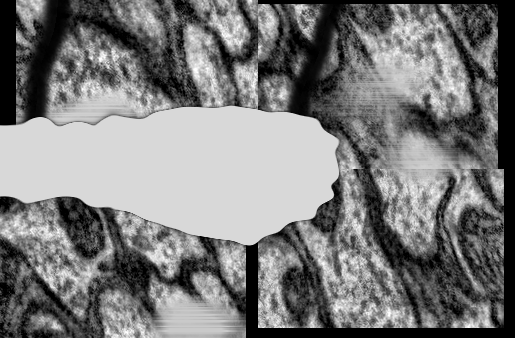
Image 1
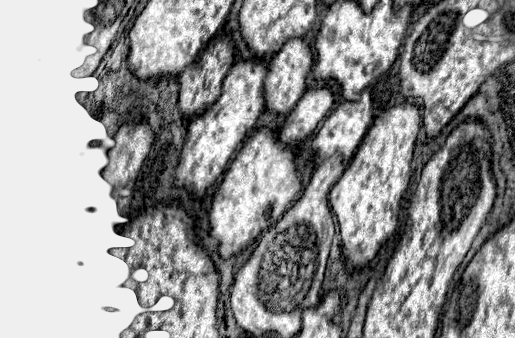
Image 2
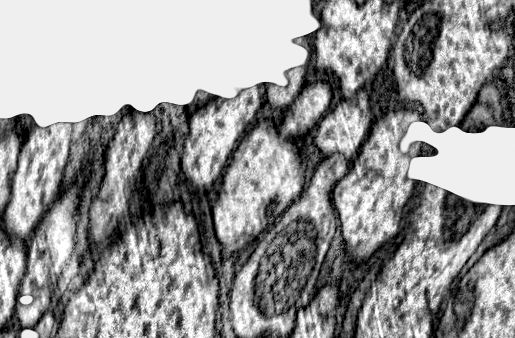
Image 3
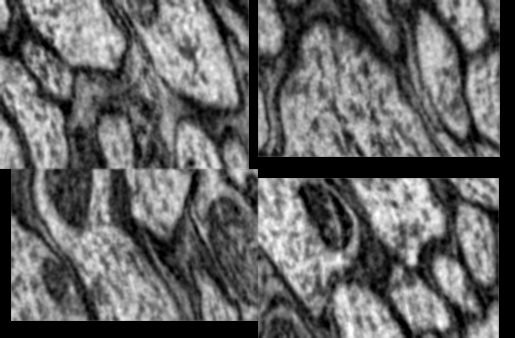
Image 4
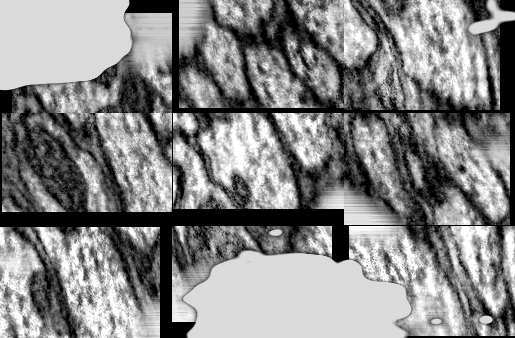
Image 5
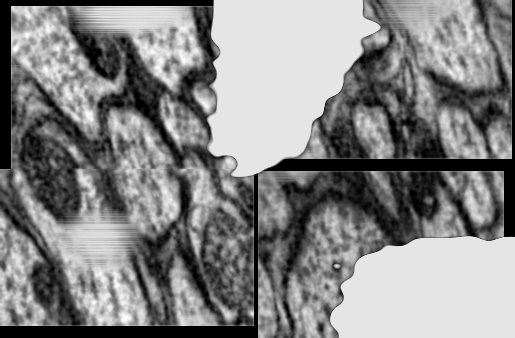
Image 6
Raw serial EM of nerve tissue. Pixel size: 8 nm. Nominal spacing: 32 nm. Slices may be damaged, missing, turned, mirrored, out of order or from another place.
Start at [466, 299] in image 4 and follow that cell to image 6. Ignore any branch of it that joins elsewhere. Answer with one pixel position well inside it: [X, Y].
[209, 99]

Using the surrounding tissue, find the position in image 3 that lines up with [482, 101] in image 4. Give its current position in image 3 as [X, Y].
[3, 283]

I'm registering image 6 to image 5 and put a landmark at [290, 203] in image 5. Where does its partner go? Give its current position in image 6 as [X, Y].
[285, 219]

